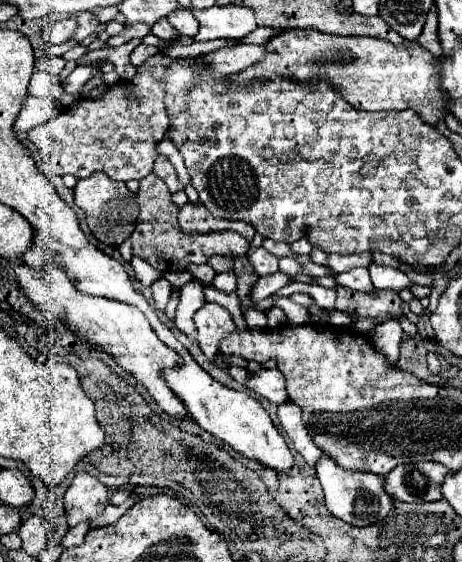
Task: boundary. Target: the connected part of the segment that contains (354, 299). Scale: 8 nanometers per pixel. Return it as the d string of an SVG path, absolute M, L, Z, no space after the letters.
M338 285L336 293L338 293L336 309L350 313L354 319L374 317L378 321L386 321L390 317L402 315L402 309L400 309L402 301L398 297L398 291L376 289L374 293L360 293Z

